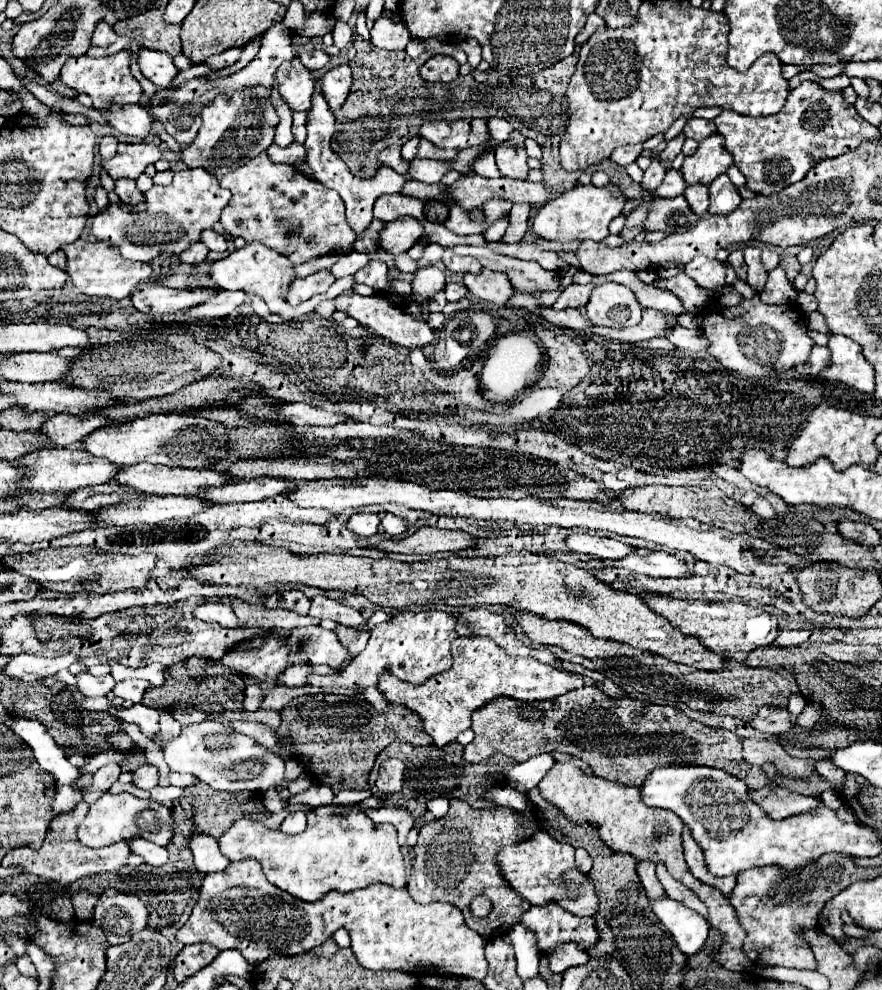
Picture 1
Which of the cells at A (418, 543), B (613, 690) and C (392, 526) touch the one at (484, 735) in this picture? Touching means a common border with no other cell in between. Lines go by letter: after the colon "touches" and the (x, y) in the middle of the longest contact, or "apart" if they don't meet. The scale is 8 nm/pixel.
A: apart
B: touches (603, 692)
C: apart

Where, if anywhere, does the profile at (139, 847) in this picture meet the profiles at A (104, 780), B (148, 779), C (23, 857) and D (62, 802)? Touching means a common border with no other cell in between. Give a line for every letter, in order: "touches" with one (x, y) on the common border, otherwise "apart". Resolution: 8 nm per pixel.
A: apart
B: apart
C: touches (128, 847)
D: apart

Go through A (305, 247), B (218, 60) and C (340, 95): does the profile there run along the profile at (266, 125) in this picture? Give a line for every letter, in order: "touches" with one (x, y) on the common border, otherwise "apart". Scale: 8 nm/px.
A: touches (242, 164)
B: apart
C: apart

